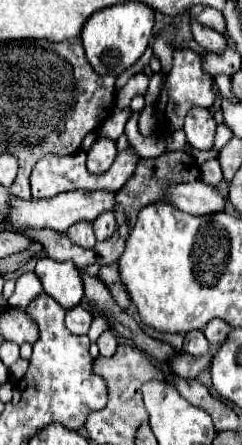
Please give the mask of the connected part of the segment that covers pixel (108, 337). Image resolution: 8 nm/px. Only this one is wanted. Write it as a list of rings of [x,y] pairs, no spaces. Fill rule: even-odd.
[[[106,330],[106,332],[102,332],[102,336],[98,338],[96,344],[98,344],[98,348],[100,348],[100,354],[106,356],[106,358],[110,358],[110,356],[114,356],[114,352],[116,352],[118,340],[116,340],[116,336],[114,336],[112,330]]]

